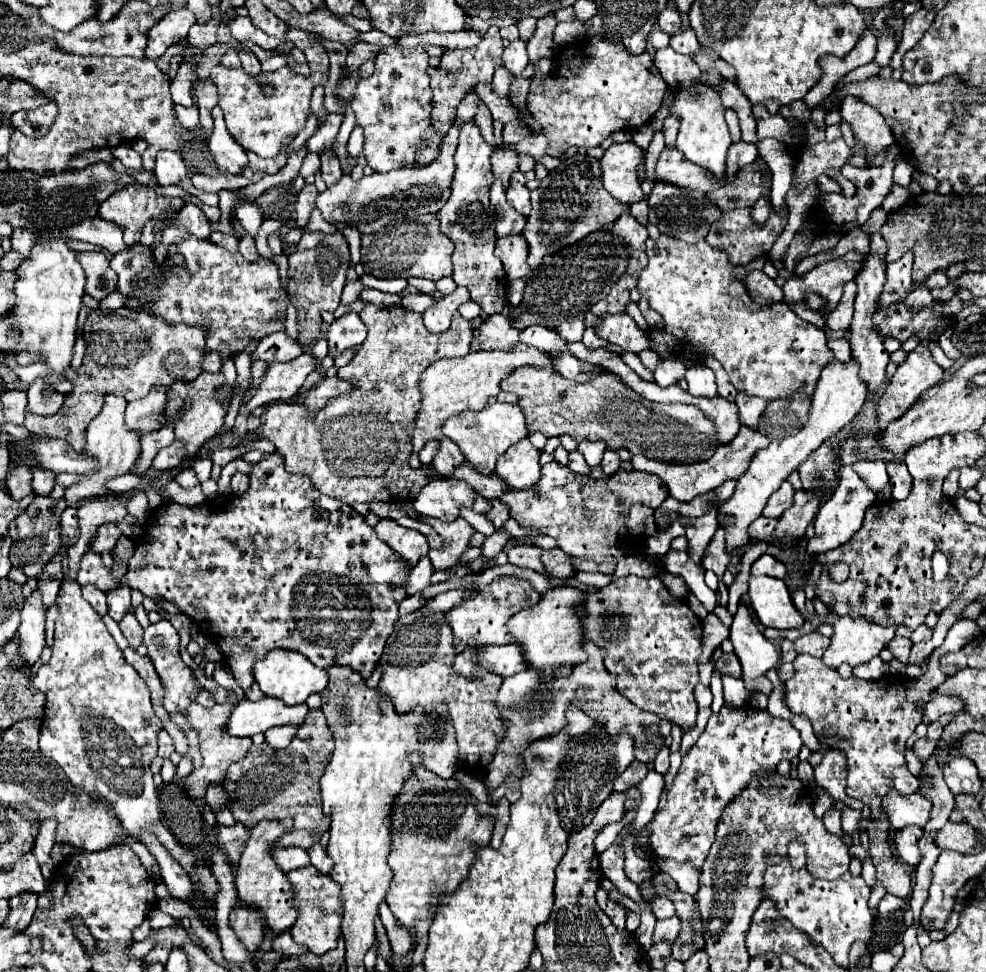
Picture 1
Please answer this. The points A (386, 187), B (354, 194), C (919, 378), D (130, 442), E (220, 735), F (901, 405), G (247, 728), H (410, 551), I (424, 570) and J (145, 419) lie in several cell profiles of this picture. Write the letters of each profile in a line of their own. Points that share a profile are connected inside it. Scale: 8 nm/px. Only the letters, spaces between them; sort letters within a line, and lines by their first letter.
A B
C F
D
E
G
H
I
J

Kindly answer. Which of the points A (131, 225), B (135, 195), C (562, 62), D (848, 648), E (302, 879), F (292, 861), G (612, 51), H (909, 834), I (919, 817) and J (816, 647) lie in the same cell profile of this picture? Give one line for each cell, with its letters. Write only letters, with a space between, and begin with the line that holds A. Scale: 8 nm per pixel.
A B
C G
D
E
F
H
I
J

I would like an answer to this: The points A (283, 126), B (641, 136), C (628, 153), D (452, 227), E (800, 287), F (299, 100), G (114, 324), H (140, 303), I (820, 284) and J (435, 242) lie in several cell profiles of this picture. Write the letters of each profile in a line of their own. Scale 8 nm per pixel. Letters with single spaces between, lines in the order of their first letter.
A F
B
C
D
E I
G
H
J

